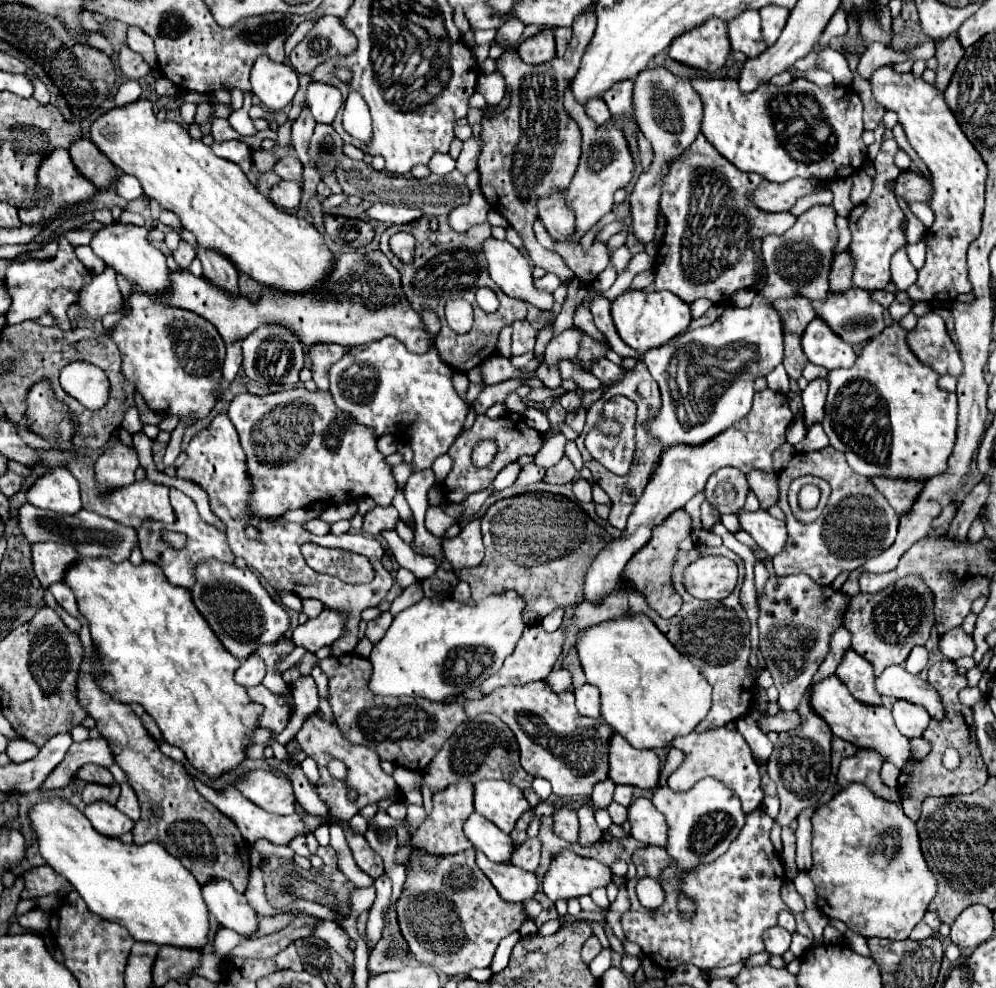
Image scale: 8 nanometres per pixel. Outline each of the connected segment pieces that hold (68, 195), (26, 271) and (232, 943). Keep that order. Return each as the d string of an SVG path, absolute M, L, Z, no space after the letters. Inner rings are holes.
M57 148L57 152L51 152L45 160L41 160L41 166L37 170L35 204L31 208L19 208L19 220L23 224L45 222L59 206L63 206L63 204L75 204L79 200L91 198L93 194L97 194L97 188L75 170L69 152L63 150L63 148Z
M61 236L57 258L53 258L53 260L29 258L25 262L11 264L7 268L5 286L7 286L11 300L13 300L11 308L7 312L7 324L19 324L25 320L35 320L41 314L49 312L59 320L61 330L69 330L71 322L67 318L67 310L69 310L69 306L75 304L81 288L87 286L91 282L91 278L93 278L93 274L77 260L73 246Z
M221 928L219 932L217 932L217 936L215 936L215 942L213 942L213 946L215 946L215 956L217 958L221 958L221 956L225 956L229 950L233 950L239 942L243 942L243 940L247 940L247 938L241 938L237 932L231 932L231 930L227 930L227 928Z

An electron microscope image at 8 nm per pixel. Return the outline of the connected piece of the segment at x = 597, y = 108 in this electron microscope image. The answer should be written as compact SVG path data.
M599 98L599 100L587 100L585 104L585 112L589 118L593 118L597 124L605 124L611 120L611 114L607 112L607 104Z

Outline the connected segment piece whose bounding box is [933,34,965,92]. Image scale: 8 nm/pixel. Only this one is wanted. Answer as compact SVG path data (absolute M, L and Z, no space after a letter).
M951 34L947 40L937 44L935 58L937 58L939 66L937 66L937 78L935 78L935 84L933 84L937 90L945 92L945 88L951 82L951 76L953 76L953 72L957 68L957 62L963 58L963 52L965 50L961 48L955 34Z

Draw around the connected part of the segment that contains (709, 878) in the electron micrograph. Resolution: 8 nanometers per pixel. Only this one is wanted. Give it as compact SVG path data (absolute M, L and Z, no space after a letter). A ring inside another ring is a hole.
M761 808L756 809L746 815L745 826L741 830L741 836L729 846L729 850L723 856L719 856L711 864L705 864L705 866L701 866L697 870L691 870L691 872L679 872L675 860L671 860L667 856L665 848L657 848L657 846L647 846L645 848L643 846L643 848L635 850L633 852L633 864L637 866L637 876L627 882L627 894L629 894L631 906L621 916L621 926L623 926L623 932L625 932L627 940L639 944L643 954L649 956L655 962L655 966L659 966L665 972L671 972L671 970L675 970L681 964L693 964L699 970L721 968L721 966L735 964L735 962L739 962L743 958L749 958L749 956L753 956L757 952L763 952L765 950L763 938L761 938L763 932L767 928L775 926L777 924L777 916L783 910L787 910L785 902L779 896L779 890L785 884L785 868L783 868L781 856L775 852L775 848L771 844L770 832L773 826L774 820L765 814ZM667 868L673 868L677 872L677 880L679 880L677 884L671 884L671 882L663 880L663 870L667 870ZM645 874L651 876L651 878L657 878L661 882L663 890L665 890L665 902L657 910L647 910L637 900L635 884ZM679 892L685 892L685 894L695 898L697 914L691 920L683 920L679 916L679 912L677 912L675 904L677 904L677 894Z

